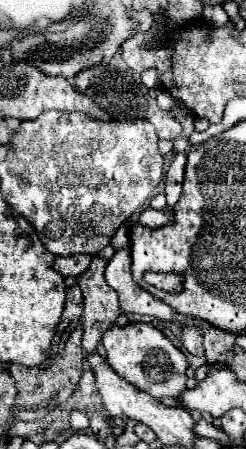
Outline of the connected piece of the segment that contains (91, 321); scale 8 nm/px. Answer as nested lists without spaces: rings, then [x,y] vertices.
[[[96,255],[90,267],[86,269],[86,273],[78,277],[78,283],[82,285],[82,293],[84,293],[82,347],[88,353],[96,351],[98,343],[102,341],[102,335],[114,325],[116,317],[120,315],[118,295],[104,281],[104,273],[102,273],[104,267],[106,267],[106,259]]]

